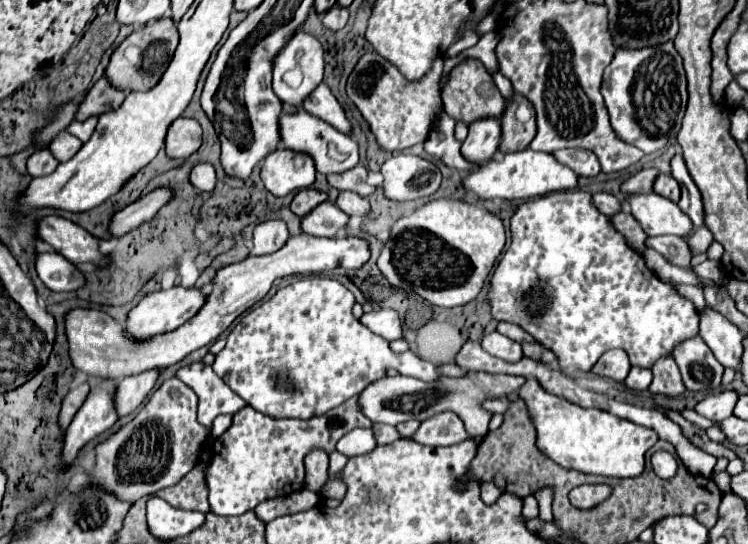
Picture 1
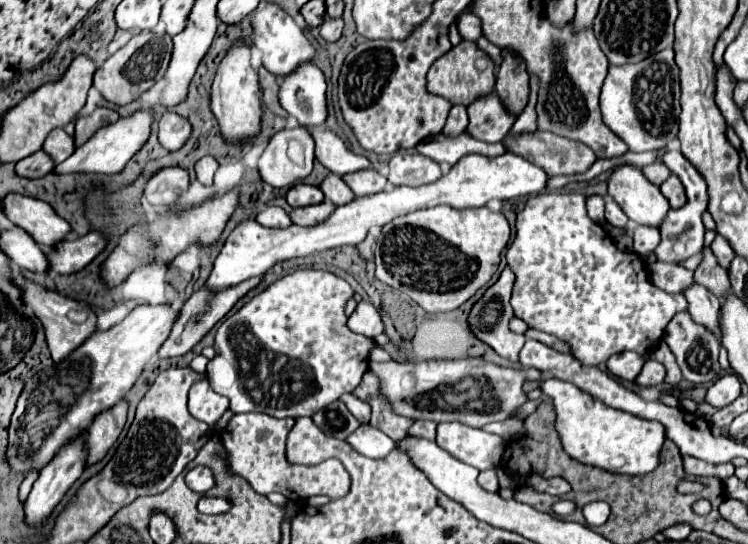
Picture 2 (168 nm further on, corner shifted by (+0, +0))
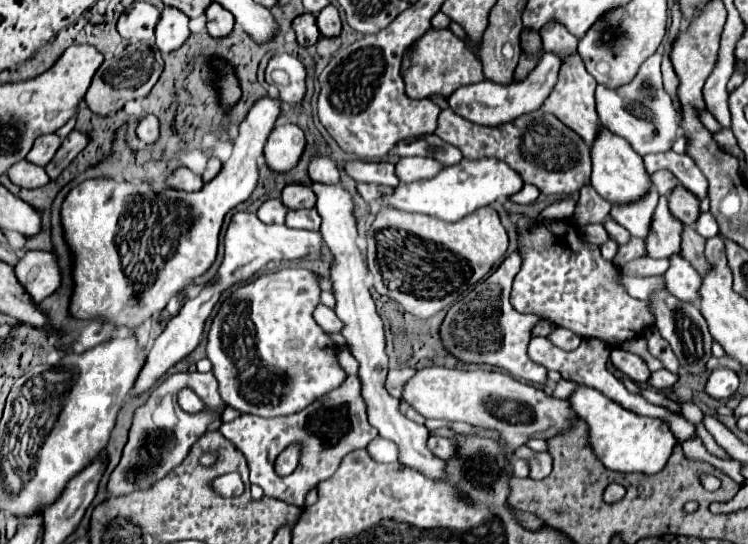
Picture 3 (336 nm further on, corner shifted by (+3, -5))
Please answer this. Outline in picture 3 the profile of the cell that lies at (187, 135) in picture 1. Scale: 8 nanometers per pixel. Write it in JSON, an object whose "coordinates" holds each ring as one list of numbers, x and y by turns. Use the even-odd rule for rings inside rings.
{"coordinates":[[145,116,139,126,137,126,137,136,141,142,145,144,155,144,159,140,159,132,161,132,161,126,159,126,159,120,155,116]]}

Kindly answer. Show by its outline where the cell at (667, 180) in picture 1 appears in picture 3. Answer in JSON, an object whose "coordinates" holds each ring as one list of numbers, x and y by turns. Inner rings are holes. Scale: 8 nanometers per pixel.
{"coordinates":[[677,184,677,188,673,188,673,192,669,194,669,210,677,220,693,226,699,216,699,200,681,184]]}

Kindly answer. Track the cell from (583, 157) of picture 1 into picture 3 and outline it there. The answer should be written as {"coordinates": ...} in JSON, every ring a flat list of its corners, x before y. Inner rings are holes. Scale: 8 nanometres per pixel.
{"coordinates":[[447,108,439,114,439,126,435,134,445,142,455,144,469,160,495,156,507,162,527,184,537,186,541,194,571,194,589,184,591,148,575,132,565,128,555,116,543,114,539,110,519,116,513,120,513,124,485,128,457,116]]}

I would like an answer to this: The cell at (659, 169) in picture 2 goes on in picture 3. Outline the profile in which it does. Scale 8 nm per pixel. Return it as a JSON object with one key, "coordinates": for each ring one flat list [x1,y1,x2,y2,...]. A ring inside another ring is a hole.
{"coordinates":[[665,170,651,174,651,182,653,182,655,190,659,192,659,196,667,196,677,186,677,178,671,172,665,172]]}

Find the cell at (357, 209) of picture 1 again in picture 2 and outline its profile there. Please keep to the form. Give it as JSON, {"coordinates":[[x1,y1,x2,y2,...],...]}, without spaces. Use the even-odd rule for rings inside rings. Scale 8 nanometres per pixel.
{"coordinates":[[328,173,328,175,324,177,324,181,320,183,320,189,324,191,324,195,326,195,334,205,348,203,348,201,352,201,352,197,354,197,352,189,342,181,340,175,334,175,334,173]]}

